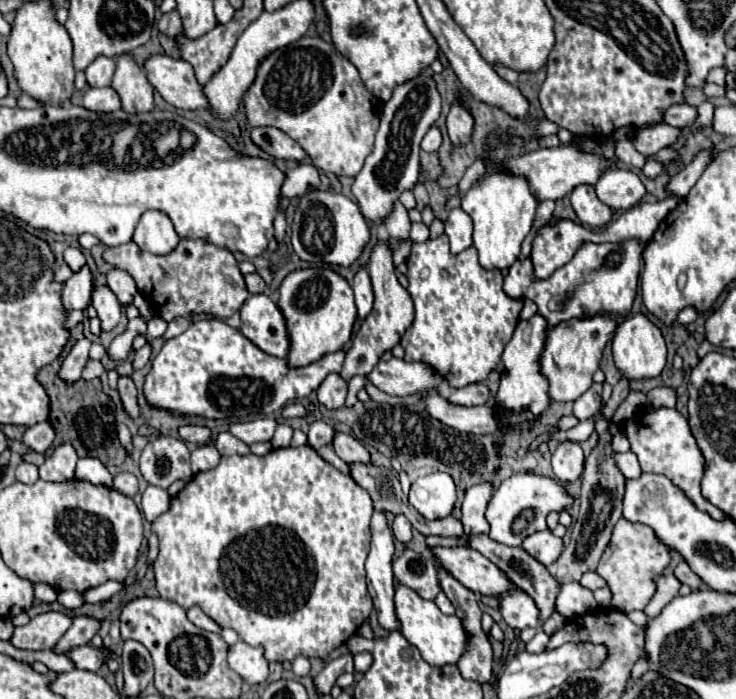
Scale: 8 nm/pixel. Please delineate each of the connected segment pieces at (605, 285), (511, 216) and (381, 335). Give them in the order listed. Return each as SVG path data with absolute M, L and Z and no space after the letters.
M583 242L571 262L557 268L545 280L535 278L533 262L527 256L509 268L503 282L503 292L513 300L533 300L537 304L537 314L547 322L547 330L553 330L557 324L581 316L625 316L629 314L637 294L643 248L643 242Z
M501 164L489 168L463 196L461 208L473 220L473 246L479 252L479 264L487 270L505 270L521 254L521 244L531 232L537 200L529 192L529 184L521 176L501 172Z
M385 242L377 244L373 248L371 260L367 264L367 272L371 276L373 292L375 292L375 306L373 306L371 314L363 320L359 332L353 338L351 348L345 354L345 362L343 362L343 370L341 370L341 378L345 382L349 382L353 376L367 376L373 370L373 366L377 366L381 356L385 352L393 350L395 344L399 344L401 336L413 322L413 300L411 300L409 292L397 282L393 270L395 268L393 268L393 260L391 260L391 248Z

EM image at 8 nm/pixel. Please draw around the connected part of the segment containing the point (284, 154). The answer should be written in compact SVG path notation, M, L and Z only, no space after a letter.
M263 126L253 128L251 138L259 148L263 148L273 158L303 162L307 156L305 150L293 138L289 138L285 132L277 130L277 128L263 128Z

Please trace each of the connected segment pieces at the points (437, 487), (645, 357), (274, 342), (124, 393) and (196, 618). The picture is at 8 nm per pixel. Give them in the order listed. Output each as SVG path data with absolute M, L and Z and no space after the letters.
M433 472L417 478L409 490L409 502L421 516L429 520L449 516L455 504L453 478L443 472Z
M637 314L617 326L617 334L613 338L613 360L623 378L629 380L657 378L665 368L665 358L667 358L667 348L661 330L647 316Z
M253 294L239 310L241 334L249 338L263 352L285 358L289 352L289 340L285 332L285 318L277 304L267 294Z
M121 376L119 378L119 388L117 388L119 396L121 396L121 402L123 402L123 410L125 414L135 420L139 416L139 406L137 406L137 390L135 390L135 384L131 382L131 378L127 376Z
M193 606L193 608L189 608L187 610L187 618L195 624L195 626L199 626L201 630L207 630L207 632L215 632L215 634L221 634L221 626L215 622L215 620L211 620L199 606Z

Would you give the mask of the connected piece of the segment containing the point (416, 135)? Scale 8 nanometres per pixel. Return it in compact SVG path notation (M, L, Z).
M421 74L415 80L409 80L393 92L393 98L385 104L381 126L375 136L375 150L367 156L363 170L355 176L353 194L359 202L363 216L373 224L383 224L395 202L405 190L413 190L419 180L419 152L421 140L427 130L435 124L441 114L441 96L435 88L433 78Z

